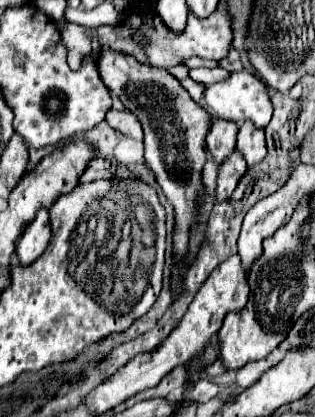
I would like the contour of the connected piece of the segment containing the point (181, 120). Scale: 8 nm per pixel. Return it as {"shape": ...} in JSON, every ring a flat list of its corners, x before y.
{"shape":[[102,46,94,58,100,80,104,86,116,94,122,104,140,120,144,128,144,158,150,170,156,176,162,192,170,200,176,212,176,230,174,230,174,254,182,260,188,252,188,234,190,224,196,218,198,192,202,186,202,166,206,162,204,138,210,128,210,114,200,108,190,94,180,86,180,82,170,76,166,70,140,64,134,56,116,52,108,46]]}

